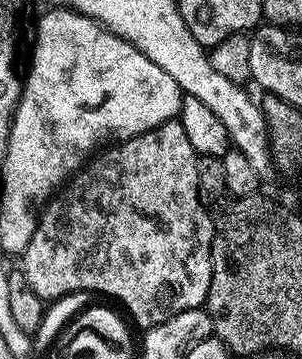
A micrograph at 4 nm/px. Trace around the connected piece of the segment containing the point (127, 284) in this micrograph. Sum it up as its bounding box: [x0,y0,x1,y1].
[21,119,215,330]

